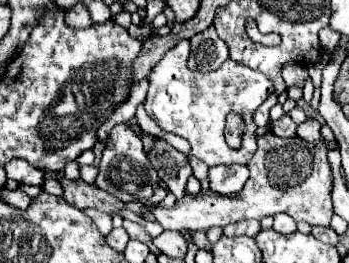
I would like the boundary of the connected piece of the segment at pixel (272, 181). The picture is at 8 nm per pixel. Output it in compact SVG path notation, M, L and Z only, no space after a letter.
M273 132L263 134L257 138L257 152L251 158L251 176L245 182L243 190L239 190L233 196L223 196L214 193L200 193L197 196L185 194L181 200L175 202L173 208L155 208L153 216L157 222L163 226L163 230L209 230L213 226L229 226L235 222L243 220L261 220L263 216L275 216L279 212L287 212L293 220L309 222L311 226L329 226L331 216L333 216L333 205L331 192L333 192L333 174L331 168L327 166L327 142L321 146L309 144L299 140L297 136L293 138L279 138Z

